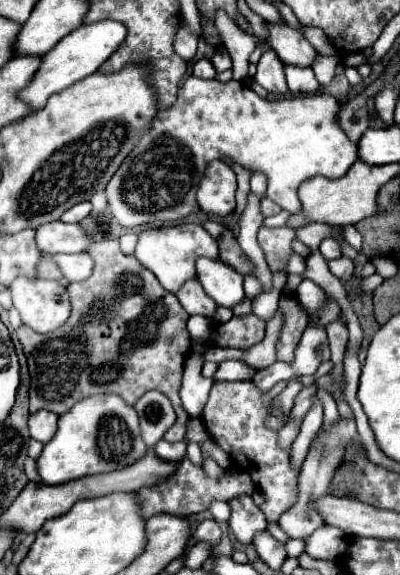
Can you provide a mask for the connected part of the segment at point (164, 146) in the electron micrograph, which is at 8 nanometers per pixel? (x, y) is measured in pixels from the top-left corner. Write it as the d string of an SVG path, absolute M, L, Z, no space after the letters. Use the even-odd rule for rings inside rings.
M188 77L176 103L158 111L152 129L110 179L106 193L112 215L122 227L136 227L198 213L196 189L204 169L212 159L224 155L250 171L266 173L266 197L282 209L298 213L302 205L296 191L302 181L318 173L338 179L358 161L358 145L340 129L338 111L340 101L328 93L268 101L234 79L220 83Z

